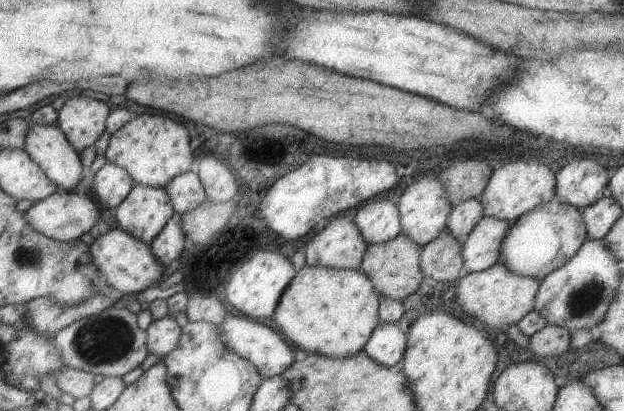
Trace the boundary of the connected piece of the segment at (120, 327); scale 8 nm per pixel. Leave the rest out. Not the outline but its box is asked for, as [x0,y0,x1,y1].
[53,307,150,378]

